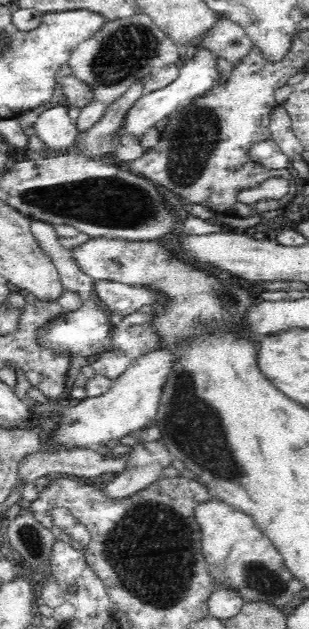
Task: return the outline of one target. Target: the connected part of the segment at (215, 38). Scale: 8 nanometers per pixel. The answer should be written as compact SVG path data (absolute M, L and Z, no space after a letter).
M225 17L215 20L211 29L201 37L200 44L232 63L233 67L241 65L254 49L245 30L238 23Z

